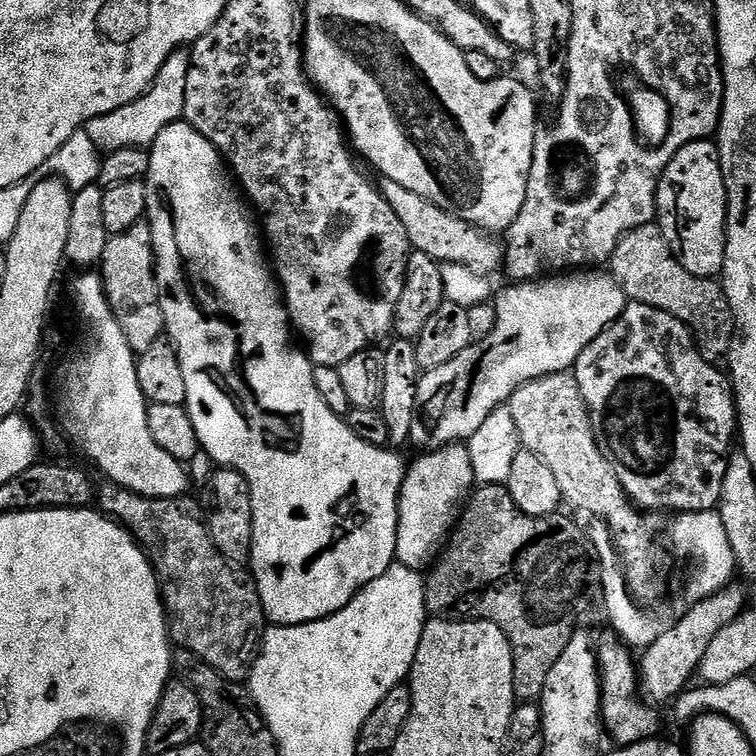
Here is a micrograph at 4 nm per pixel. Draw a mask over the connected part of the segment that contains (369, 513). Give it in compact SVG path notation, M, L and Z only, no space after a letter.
M186 122L170 124L161 130L150 145L150 151L152 157L146 177L148 186L146 219L152 225L154 234L156 285L164 315L164 327L166 334L176 345L178 362L182 366L182 378L186 378L186 407L190 414L190 422L194 422L194 430L198 430L198 442L202 451L210 457L213 465L241 472L252 491L254 538L250 575L256 581L256 589L264 607L265 617L273 625L289 628L333 616L335 612L346 607L360 589L374 582L374 578L382 578L382 574L386 574L388 567L396 560L398 518L400 517L398 506L406 471L406 460L403 460L398 453L391 452L391 450L396 451L391 447L379 448L370 446L370 442L362 442L362 438L358 438L358 434L350 430L347 419L336 416L334 410L330 410L330 406L322 402L322 394L318 394L318 386L314 382L314 365L307 351L300 349L299 352L295 342L292 341L294 328L290 323L288 309L281 289L278 287L277 277L270 267L265 245L262 243L261 229L257 221L256 224L252 221L253 209L242 195L241 189L234 183L230 169L224 157L220 155L220 151Z

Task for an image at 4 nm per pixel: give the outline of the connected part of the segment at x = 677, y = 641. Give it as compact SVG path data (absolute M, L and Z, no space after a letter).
M732 582L727 588L715 593L705 600L693 603L689 612L677 622L673 628L665 627L660 637L648 648L643 649L638 660L640 690L645 701L661 706L675 701L676 697L693 683L706 650L710 650L710 642L718 634L718 630L726 630L734 618L738 618L746 610L744 604L748 596L744 593L743 583Z

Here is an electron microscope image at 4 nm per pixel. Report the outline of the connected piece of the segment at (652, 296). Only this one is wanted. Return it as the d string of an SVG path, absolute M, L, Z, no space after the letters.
M659 223L635 228L622 237L610 261L610 274L623 286L629 301L654 306L687 324L706 359L720 362L729 355L734 343L734 321L723 287L715 279L703 280L690 274L673 256Z

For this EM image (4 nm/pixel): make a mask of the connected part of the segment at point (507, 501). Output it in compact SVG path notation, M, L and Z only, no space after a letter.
M485 484L477 487L463 505L460 519L456 522L454 531L448 537L443 552L440 553L434 567L427 573L424 581L424 597L429 613L433 617L445 620L489 620L499 626L506 634L506 638L512 647L512 661L514 662L514 694L517 701L539 701L542 690L546 686L546 677L554 667L554 662L562 658L562 650L570 646L572 636L578 630L576 624L580 620L580 612L588 608L588 592L597 591L600 583L600 566L597 563L595 548L590 538L575 525L572 518L564 514L555 516L543 516L542 518L530 518L530 514L522 514L518 506L514 506L514 498L510 498L507 487L503 484Z

